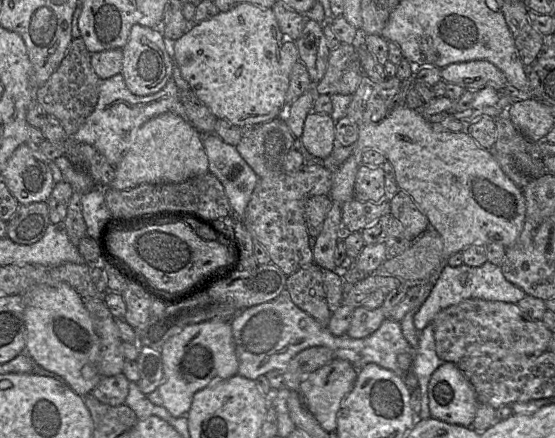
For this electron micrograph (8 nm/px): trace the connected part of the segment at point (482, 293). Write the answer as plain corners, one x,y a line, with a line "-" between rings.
486,261
480,267
470,267
465,264
451,267
446,264
430,294
415,314
413,319
414,326
418,332
421,332
427,325
432,323
440,311
467,299
517,304
525,296
526,294
522,289
505,279
499,266
489,261

